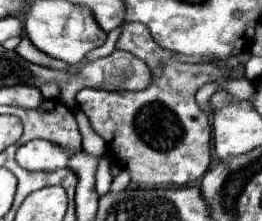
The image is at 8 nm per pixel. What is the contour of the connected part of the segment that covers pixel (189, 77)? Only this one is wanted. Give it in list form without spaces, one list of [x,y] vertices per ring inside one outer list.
[[[127,22],[125,28],[121,30],[121,36],[115,44],[117,50],[127,50],[133,56],[141,58],[153,74],[153,82],[145,90],[125,90],[125,92],[107,92],[107,90],[93,90],[85,88],[77,94],[77,106],[79,110],[91,120],[91,126],[95,132],[107,142],[109,154],[119,158],[117,164],[123,170],[129,170],[131,182],[138,187],[145,189],[157,189],[161,187],[187,186],[189,182],[195,182],[205,174],[211,162],[209,154],[209,140],[211,140],[211,126],[207,126],[207,114],[201,112],[195,104],[195,92],[213,80],[227,78],[231,76],[231,70],[217,66],[217,64],[187,64],[179,62],[173,50],[165,50],[155,44],[155,40],[149,34],[149,28],[141,22]]]

